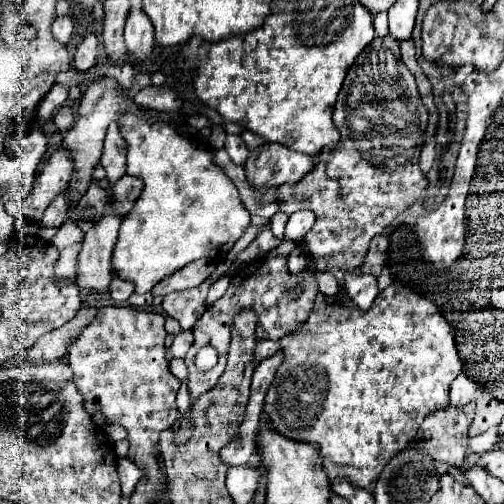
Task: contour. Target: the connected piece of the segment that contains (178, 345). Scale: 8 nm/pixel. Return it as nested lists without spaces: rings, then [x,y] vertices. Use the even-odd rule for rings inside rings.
[[[182,331],[178,333],[174,339],[172,339],[172,345],[170,345],[170,351],[174,357],[184,357],[188,353],[192,345],[192,333],[190,331]]]

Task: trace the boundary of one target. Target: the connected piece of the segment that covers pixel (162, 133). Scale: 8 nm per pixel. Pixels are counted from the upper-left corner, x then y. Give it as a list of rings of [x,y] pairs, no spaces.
[[[124,113],[118,121],[120,133],[128,143],[128,175],[142,177],[144,189],[120,225],[118,243],[112,253],[112,267],[116,275],[132,281],[136,285],[136,293],[148,293],[158,281],[196,259],[226,259],[232,245],[250,227],[250,211],[240,201],[236,185],[218,165],[212,163],[212,153],[204,145],[194,145],[180,137],[168,123],[150,123],[132,113]]]

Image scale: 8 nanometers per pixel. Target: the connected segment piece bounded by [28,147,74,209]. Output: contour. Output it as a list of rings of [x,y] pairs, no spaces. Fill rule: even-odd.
[[[66,147],[56,149],[44,163],[44,169],[38,173],[28,199],[34,203],[36,209],[46,209],[46,205],[68,185],[72,173],[74,173],[74,159],[70,151]]]

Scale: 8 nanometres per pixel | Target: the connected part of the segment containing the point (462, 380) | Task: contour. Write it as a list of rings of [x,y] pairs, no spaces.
[[[460,373],[450,385],[450,405],[466,405],[468,401],[474,399],[474,391],[476,383],[464,373]]]

